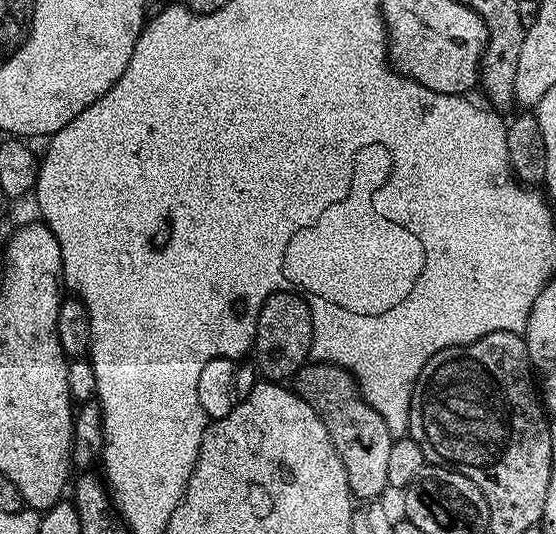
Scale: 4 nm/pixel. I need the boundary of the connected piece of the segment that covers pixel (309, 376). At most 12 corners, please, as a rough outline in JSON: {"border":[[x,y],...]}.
{"border":[[306,362],[291,387],[319,414],[358,501],[389,488],[395,439],[351,373]]}

